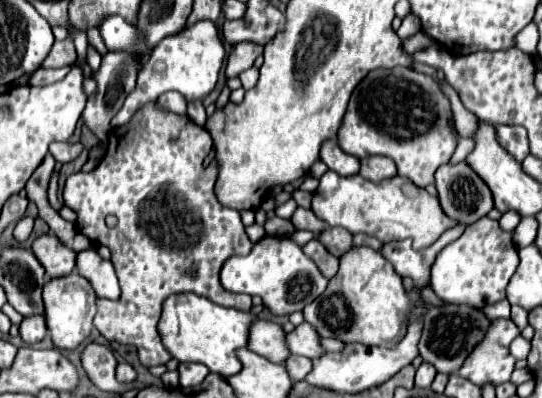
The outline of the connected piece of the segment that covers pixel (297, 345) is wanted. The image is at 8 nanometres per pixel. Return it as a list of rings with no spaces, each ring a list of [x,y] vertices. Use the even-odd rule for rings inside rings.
[[[301,322],[293,332],[287,334],[287,344],[291,354],[307,356],[307,358],[319,358],[325,350],[317,342],[317,332],[309,322]]]

